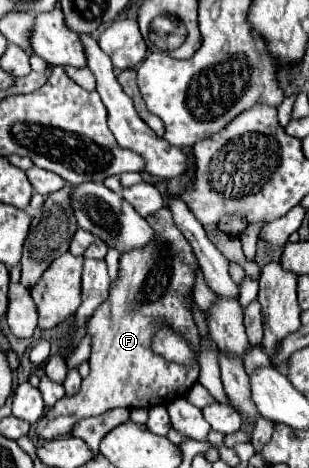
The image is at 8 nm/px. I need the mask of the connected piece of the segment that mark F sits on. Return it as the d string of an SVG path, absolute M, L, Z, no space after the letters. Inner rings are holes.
M161 208L147 222L157 230L157 242L145 250L133 250L133 254L123 254L119 262L119 280L111 284L111 292L103 306L97 308L89 320L87 332L93 336L89 366L91 374L83 380L79 394L63 396L45 416L37 422L35 434L43 440L53 440L65 436L73 430L75 422L89 416L99 416L111 408L149 408L155 404L169 404L189 392L197 382L199 370L185 370L183 366L173 366L157 358L149 350L149 330L155 318L169 318L177 330L185 330L193 338L193 346L199 346L197 326L187 310L189 290L195 284L199 262L189 240L173 222L173 214Z

